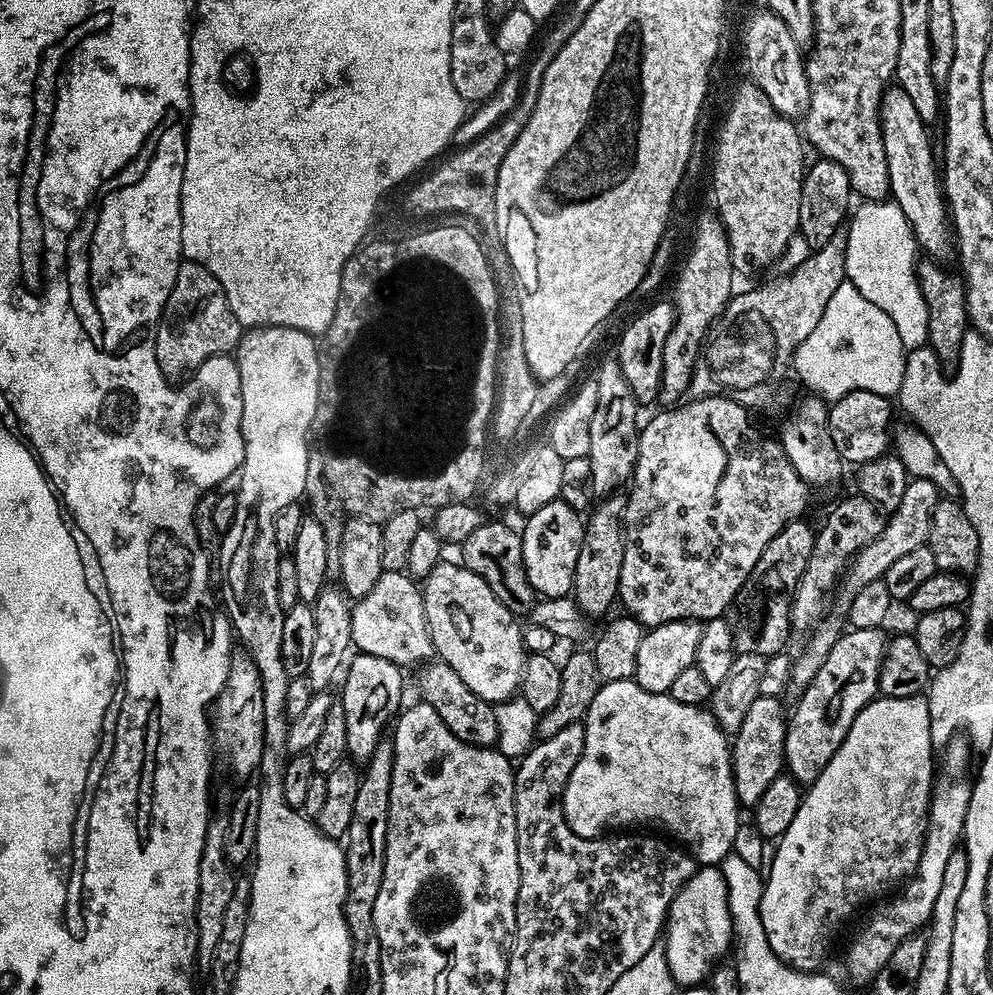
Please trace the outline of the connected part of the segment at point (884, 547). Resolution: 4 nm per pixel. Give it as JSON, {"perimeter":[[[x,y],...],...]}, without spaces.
{"perimeter":[[[909,479],[906,494],[902,494],[902,502],[898,510],[894,510],[884,521],[882,534],[878,534],[878,538],[871,540],[848,565],[848,570],[844,573],[838,588],[841,605],[849,604],[854,594],[862,590],[862,586],[867,586],[871,580],[882,580],[886,570],[890,570],[890,566],[894,566],[894,562],[898,562],[902,554],[910,554],[910,550],[918,550],[927,545],[928,531],[932,528],[932,515],[936,509],[937,499],[938,489],[932,482]]]}

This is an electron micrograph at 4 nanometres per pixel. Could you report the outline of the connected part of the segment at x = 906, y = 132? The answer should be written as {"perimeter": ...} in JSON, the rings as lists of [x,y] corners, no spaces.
{"perimeter":[[[889,86],[884,90],[884,97],[880,103],[880,129],[884,135],[890,196],[912,225],[917,245],[923,251],[925,248],[928,251],[925,253],[932,258],[944,258],[940,256],[948,256],[951,252],[953,255],[954,232],[950,227],[950,213],[942,187],[942,176],[938,171],[937,161],[936,164],[932,161],[932,144],[928,141],[929,129],[918,114],[918,110],[914,110],[914,102],[910,102],[910,94],[906,94],[906,90],[902,90],[899,86]]]}

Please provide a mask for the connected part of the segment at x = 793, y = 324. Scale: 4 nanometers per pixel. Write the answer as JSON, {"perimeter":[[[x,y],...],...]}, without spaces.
{"perimeter":[[[841,228],[830,238],[830,242],[820,249],[815,249],[813,254],[795,269],[758,288],[742,293],[739,291],[729,300],[727,306],[732,308],[732,312],[744,312],[744,308],[748,308],[748,312],[764,312],[764,316],[768,316],[768,324],[772,324],[772,328],[776,328],[776,336],[780,336],[781,366],[786,368],[791,365],[793,354],[816,330],[828,300],[839,284],[846,280],[845,262],[849,243],[849,233]]]}

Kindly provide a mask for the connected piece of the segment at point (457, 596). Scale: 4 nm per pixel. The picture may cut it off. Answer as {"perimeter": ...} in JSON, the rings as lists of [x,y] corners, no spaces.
{"perimeter":[[[442,560],[423,581],[424,609],[426,610],[427,626],[430,630],[433,651],[437,657],[450,666],[474,694],[484,701],[497,704],[512,698],[520,688],[524,663],[527,653],[523,638],[523,629],[518,626],[515,613],[502,606],[490,586],[482,581],[473,571],[461,563]]]}

